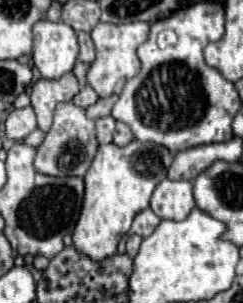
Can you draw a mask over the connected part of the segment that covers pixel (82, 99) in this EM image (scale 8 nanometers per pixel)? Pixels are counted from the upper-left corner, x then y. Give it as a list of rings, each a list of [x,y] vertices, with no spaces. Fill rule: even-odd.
[[[83,86],[81,92],[73,98],[73,102],[75,102],[77,106],[81,106],[81,108],[89,108],[89,106],[95,104],[97,100],[99,100],[99,96],[95,94],[95,90],[93,90],[91,86]]]

